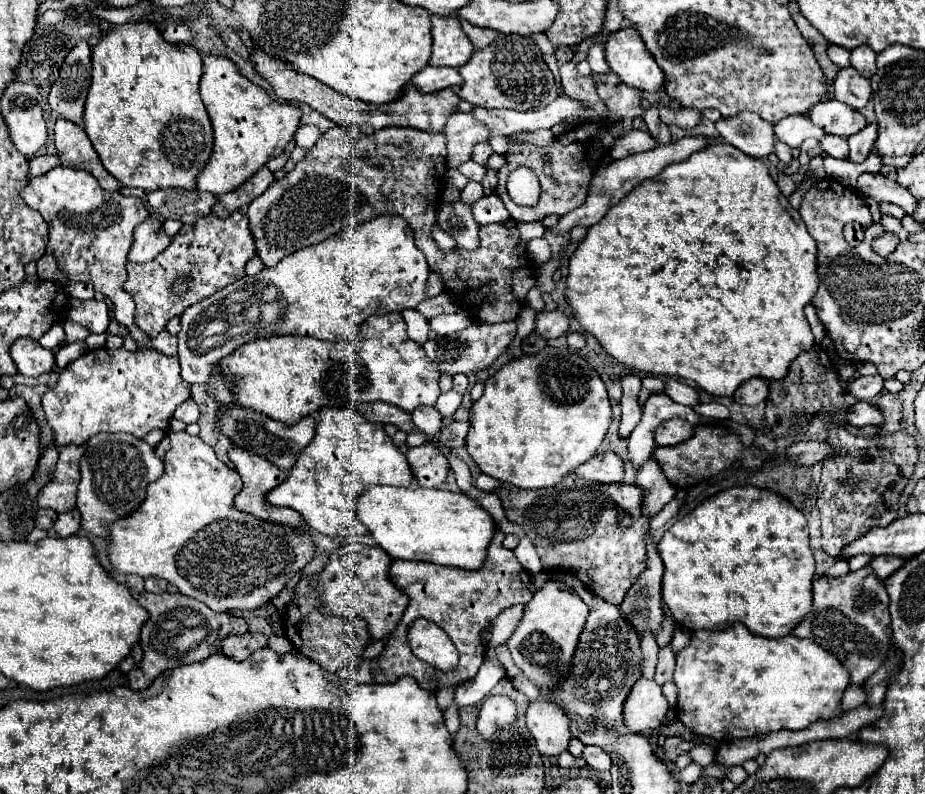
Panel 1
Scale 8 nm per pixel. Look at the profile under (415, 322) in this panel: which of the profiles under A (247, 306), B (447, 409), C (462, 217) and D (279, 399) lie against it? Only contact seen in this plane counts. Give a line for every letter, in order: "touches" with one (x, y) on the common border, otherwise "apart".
A: touches (407, 308)
B: apart
C: apart
D: touches (406, 331)

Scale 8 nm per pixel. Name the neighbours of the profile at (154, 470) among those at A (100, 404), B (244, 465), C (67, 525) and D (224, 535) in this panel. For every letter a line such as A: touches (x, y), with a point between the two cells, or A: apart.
A: touches (113, 432)
B: apart
C: touches (79, 515)
D: touches (144, 494)

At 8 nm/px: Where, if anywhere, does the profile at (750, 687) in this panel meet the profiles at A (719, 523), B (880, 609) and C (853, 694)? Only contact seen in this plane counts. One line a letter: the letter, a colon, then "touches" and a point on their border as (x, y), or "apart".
A: touches (746, 627)
B: touches (826, 651)
C: touches (841, 698)

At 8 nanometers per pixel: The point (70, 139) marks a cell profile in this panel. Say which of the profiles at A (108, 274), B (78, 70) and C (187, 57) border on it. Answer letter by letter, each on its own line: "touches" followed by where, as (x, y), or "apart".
A: touches (92, 175)
B: touches (70, 121)
C: touches (100, 158)

